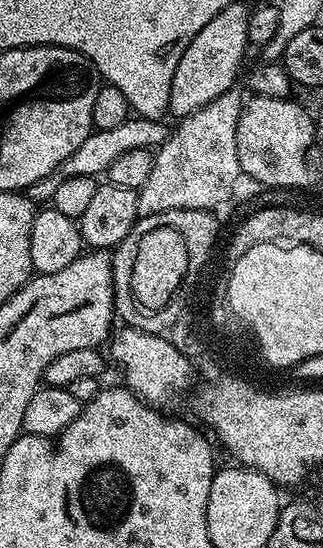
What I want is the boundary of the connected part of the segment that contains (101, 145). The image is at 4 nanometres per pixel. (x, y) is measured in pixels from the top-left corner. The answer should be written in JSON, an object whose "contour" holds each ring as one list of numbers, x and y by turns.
{"contour":[[129,116,125,122,118,124,118,128,93,129,92,133,86,136,86,140,82,140,82,144,78,144,78,148,74,148,74,152,70,152,66,160,62,160,62,164,49,178,38,180,33,186,28,187,26,191,28,197,36,204,47,203,54,196,58,184,62,184,62,180,70,176,90,176,91,178,104,176,107,175,110,164,118,160,118,156,124,156,126,152,134,150,158,148,166,141,170,133,169,127,164,127,164,124,158,118]]}

